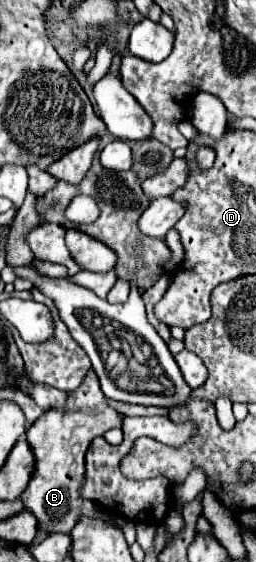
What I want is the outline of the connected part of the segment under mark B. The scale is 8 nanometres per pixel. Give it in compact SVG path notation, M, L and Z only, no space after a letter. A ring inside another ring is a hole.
M91 369L89 375L85 375L81 387L77 387L77 391L69 391L69 401L61 411L45 411L27 429L27 441L35 453L37 463L35 475L21 495L21 501L25 509L37 517L41 529L49 533L69 533L81 517L95 517L115 525L107 513L101 513L95 503L89 503L79 495L79 487L83 483L85 453L91 441L97 436L103 436L105 431L121 425L123 415L107 405L107 399L99 389L99 379Z

